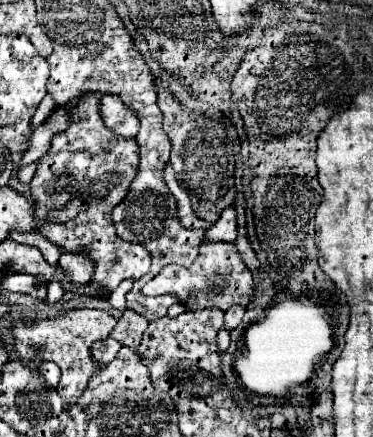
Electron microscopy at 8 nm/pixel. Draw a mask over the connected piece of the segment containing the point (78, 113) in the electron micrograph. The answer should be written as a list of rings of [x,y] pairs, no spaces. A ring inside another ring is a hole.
[[[86,93],[74,105],[64,105],[70,117],[66,131],[54,135],[48,153],[36,161],[36,173],[30,181],[34,217],[40,227],[38,233],[50,243],[58,245],[62,253],[82,253],[92,265],[94,273],[88,285],[96,287],[104,295],[110,295],[122,281],[138,281],[150,269],[150,253],[140,243],[128,243],[116,235],[110,211],[124,199],[134,179],[134,163],[138,163],[138,145],[134,139],[118,139],[102,127],[98,115],[100,93]],[[76,197],[88,201],[88,209],[80,211],[66,223],[48,221],[50,211],[64,209],[64,205]]]

